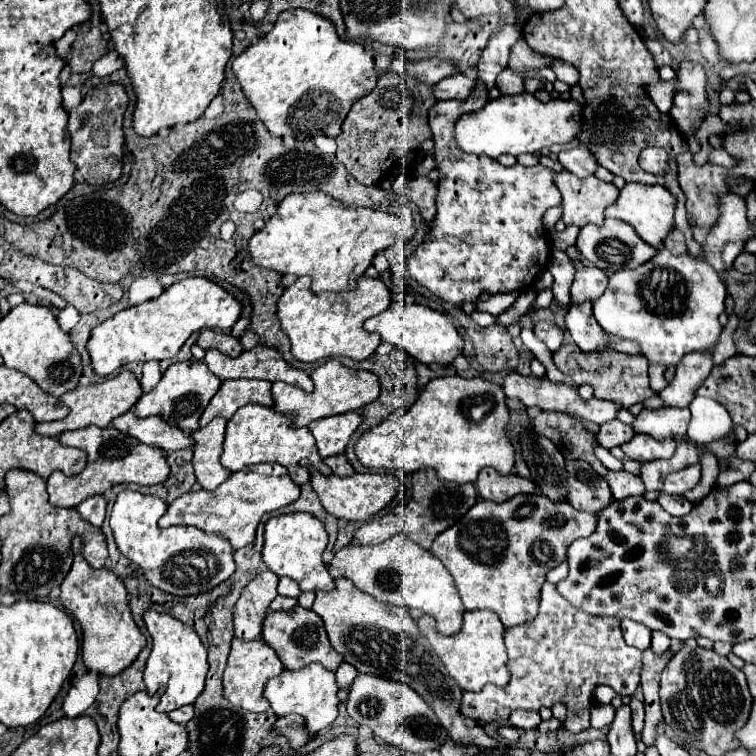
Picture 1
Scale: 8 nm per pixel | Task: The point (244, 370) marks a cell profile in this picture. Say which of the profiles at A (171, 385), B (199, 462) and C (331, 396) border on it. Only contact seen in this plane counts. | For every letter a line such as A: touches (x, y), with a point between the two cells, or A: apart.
A: touches (211, 370)
B: apart
C: touches (296, 385)

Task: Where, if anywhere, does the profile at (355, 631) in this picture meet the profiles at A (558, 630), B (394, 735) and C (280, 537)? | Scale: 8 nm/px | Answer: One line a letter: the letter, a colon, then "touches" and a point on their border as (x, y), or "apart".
A: touches (467, 715)
B: touches (416, 693)
C: touches (327, 591)

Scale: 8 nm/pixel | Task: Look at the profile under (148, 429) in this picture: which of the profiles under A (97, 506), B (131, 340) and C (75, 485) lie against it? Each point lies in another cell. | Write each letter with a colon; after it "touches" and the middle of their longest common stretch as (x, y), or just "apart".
A: apart
B: apart
C: touches (138, 439)

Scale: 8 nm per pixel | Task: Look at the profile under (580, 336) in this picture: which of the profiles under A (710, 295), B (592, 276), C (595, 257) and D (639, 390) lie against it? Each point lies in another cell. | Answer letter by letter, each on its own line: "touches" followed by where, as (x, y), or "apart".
A: touches (596, 319)
B: touches (582, 302)
C: apart
D: touches (590, 350)

